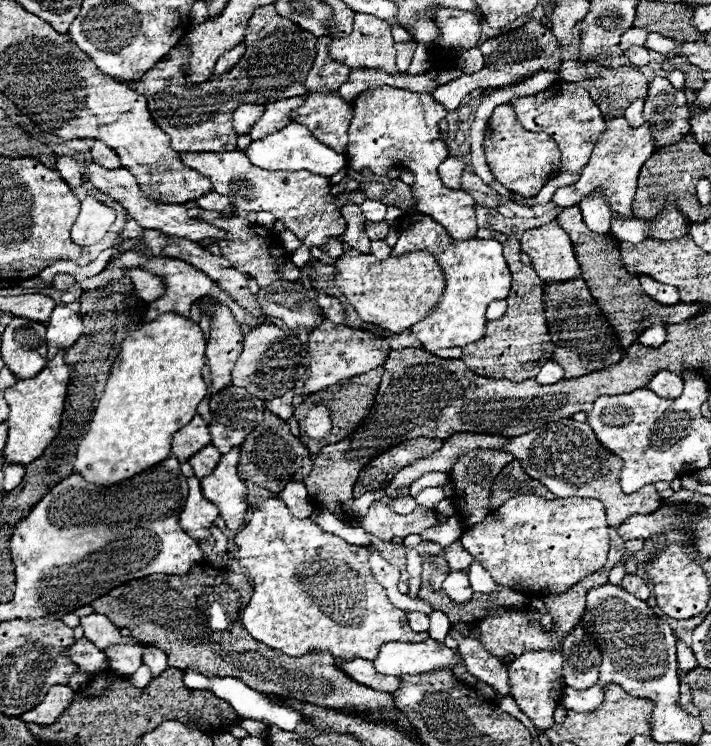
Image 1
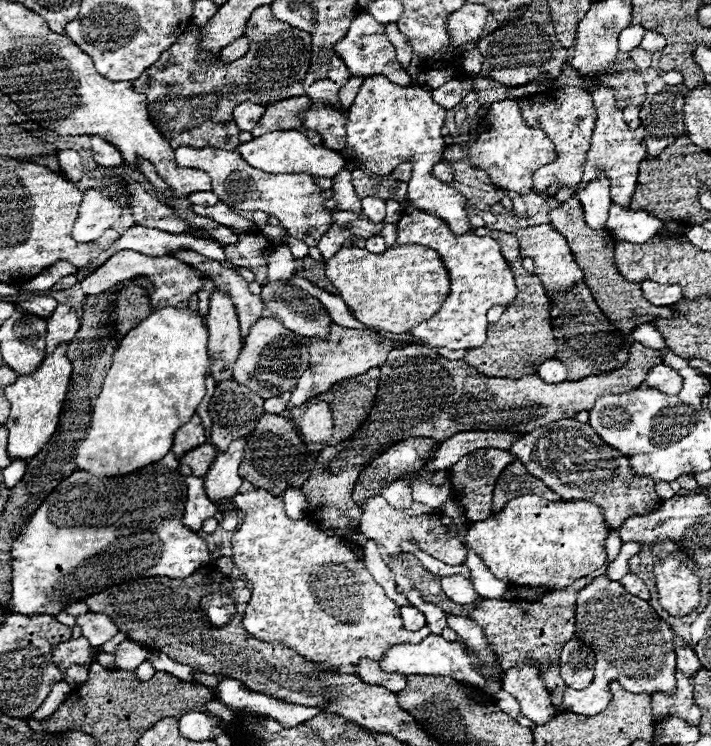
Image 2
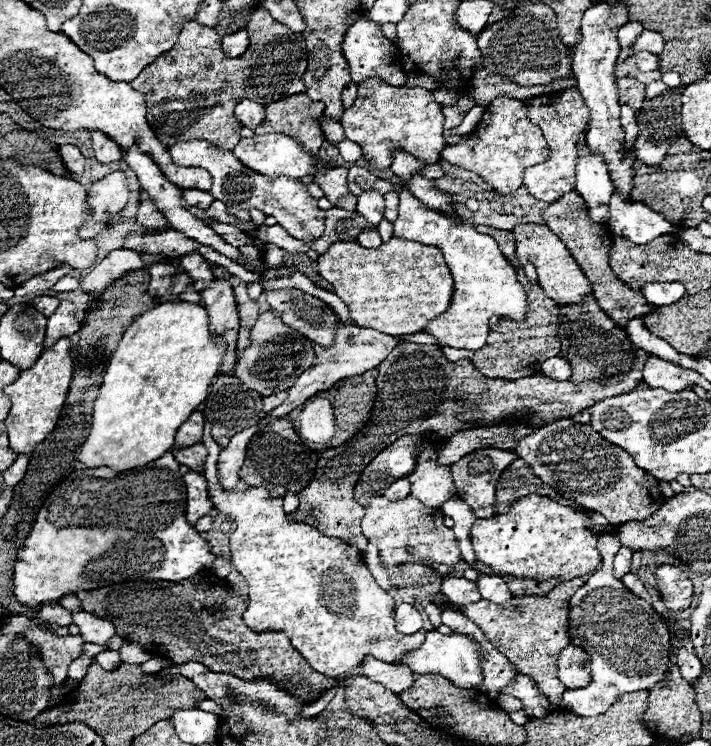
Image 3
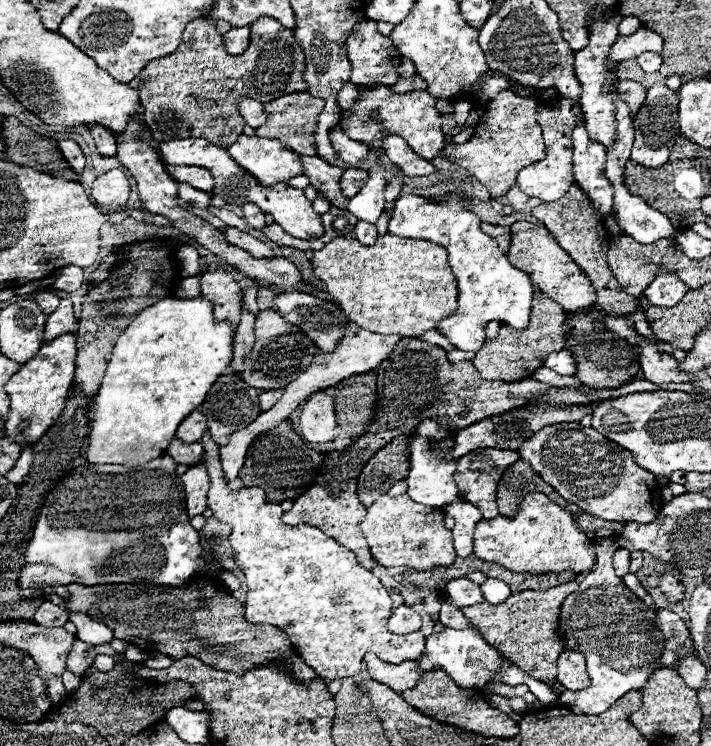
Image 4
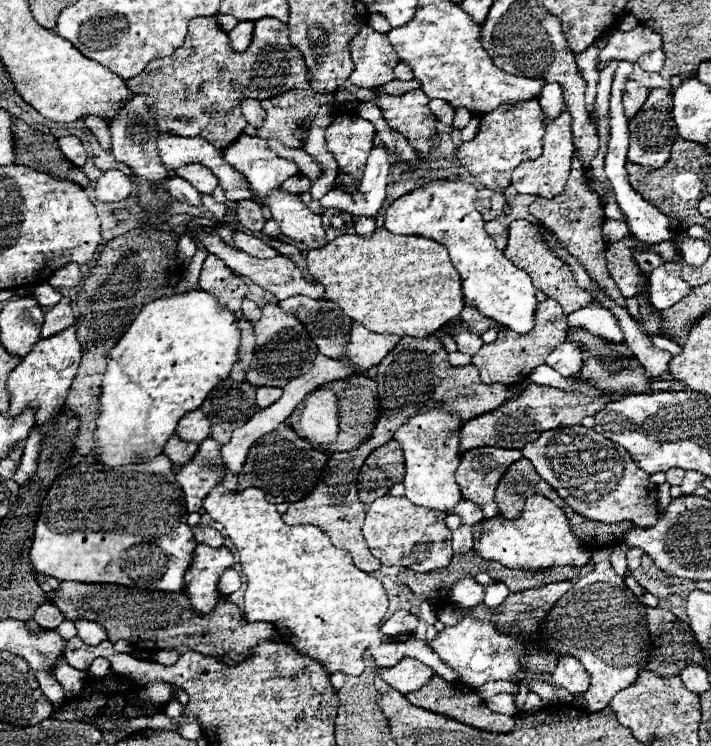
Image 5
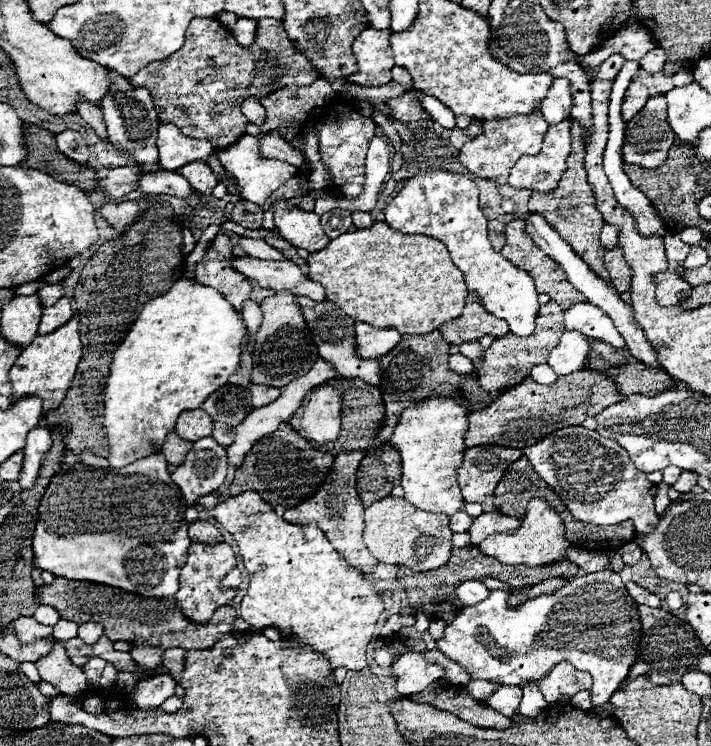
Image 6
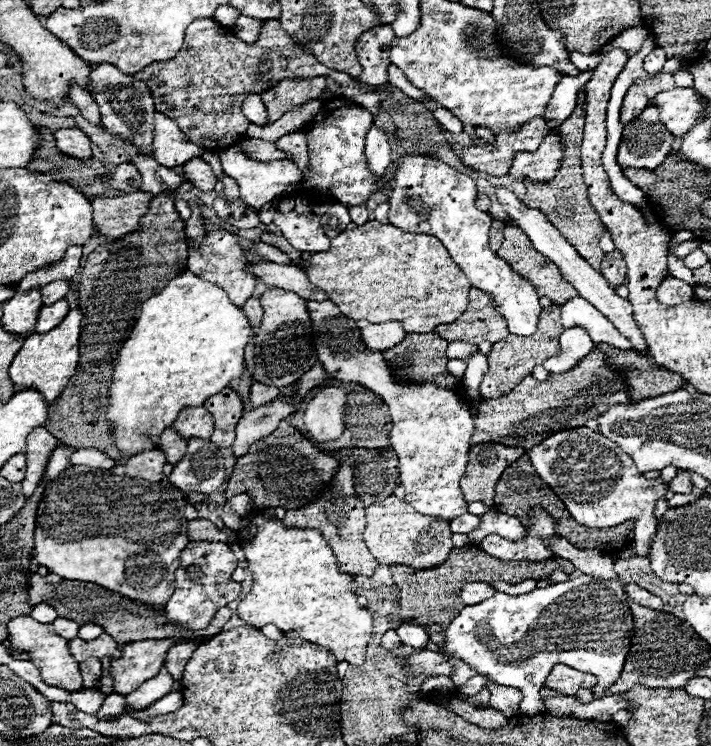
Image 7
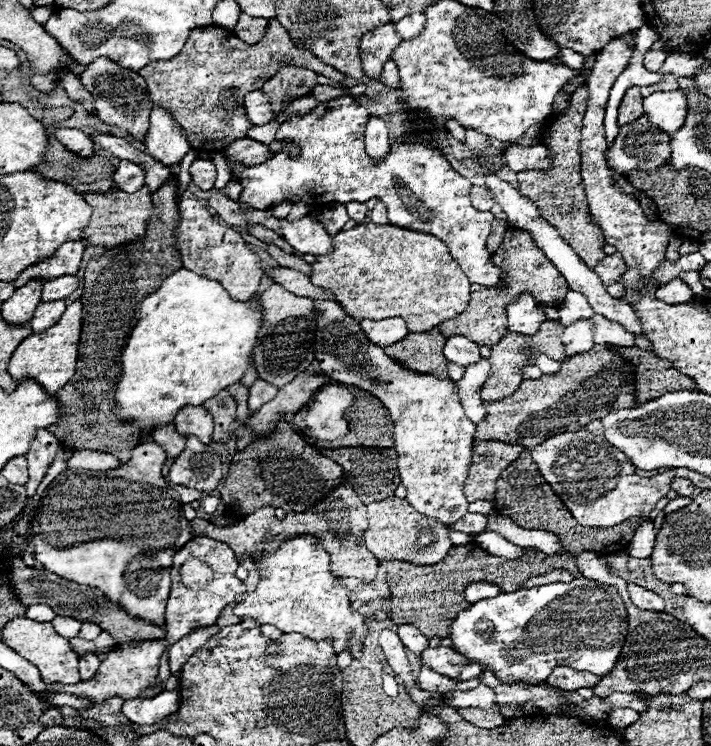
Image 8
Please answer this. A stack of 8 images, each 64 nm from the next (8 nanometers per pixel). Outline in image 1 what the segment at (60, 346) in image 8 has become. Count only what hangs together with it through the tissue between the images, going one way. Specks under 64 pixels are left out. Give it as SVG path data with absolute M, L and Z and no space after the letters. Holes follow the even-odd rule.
M60 352L54 360L48 362L48 366L40 374L36 374L34 378L18 380L12 388L4 390L4 398L10 406L8 440L2 454L4 464L28 466L30 462L34 462L44 454L48 444L58 436L68 382L70 382L70 366L64 362L64 352Z

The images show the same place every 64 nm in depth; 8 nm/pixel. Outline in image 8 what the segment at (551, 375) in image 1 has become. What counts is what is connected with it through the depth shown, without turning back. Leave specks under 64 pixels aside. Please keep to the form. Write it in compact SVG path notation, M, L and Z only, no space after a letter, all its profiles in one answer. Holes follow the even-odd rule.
M578 320L570 326L566 326L566 330L562 334L562 344L564 344L568 360L570 360L570 356L578 356L578 354L588 352L594 346L592 324L588 320ZM526 350L526 354L534 360L534 365L538 366L544 374L556 374L556 372L560 372L560 368L564 364L564 362L556 362L547 355L538 354L531 350Z

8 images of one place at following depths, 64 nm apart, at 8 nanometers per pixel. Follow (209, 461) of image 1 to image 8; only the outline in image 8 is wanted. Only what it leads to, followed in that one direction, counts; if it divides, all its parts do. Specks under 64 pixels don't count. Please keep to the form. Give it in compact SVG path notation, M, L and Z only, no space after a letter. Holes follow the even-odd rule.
M166 424L166 426L158 428L158 430L154 432L154 440L166 450L166 454L168 454L170 460L178 458L178 454L182 454L184 444L186 444L186 438L176 432L174 424Z

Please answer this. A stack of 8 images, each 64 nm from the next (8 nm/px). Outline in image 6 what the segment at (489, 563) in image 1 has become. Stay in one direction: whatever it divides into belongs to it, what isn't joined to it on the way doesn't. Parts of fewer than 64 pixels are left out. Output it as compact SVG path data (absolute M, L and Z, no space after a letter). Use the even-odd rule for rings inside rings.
M534 498L528 502L524 520L520 522L516 532L498 532L488 536L478 544L478 550L486 556L496 558L502 564L516 566L516 564L528 564L528 566L546 566L546 562L564 562L568 560L568 550L572 548L572 542L566 538L566 528L560 518L560 514L542 498Z

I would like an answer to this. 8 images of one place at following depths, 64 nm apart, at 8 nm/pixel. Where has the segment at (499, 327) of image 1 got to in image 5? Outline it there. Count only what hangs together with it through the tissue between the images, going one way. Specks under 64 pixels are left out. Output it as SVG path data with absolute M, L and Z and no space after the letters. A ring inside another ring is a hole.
M492 220L492 222L486 222L486 232L496 240L496 246L500 248L500 250L504 250L506 248L506 244L508 244L508 228L506 226L502 226L500 222L496 222L496 220ZM544 300L538 304L534 314L534 328L528 334L516 334L508 328L498 332L498 338L492 344L484 344L478 354L472 356L472 364L480 370L480 378L486 384L520 384L528 378L528 374L544 364L546 354L558 348L568 334L566 314L556 300Z

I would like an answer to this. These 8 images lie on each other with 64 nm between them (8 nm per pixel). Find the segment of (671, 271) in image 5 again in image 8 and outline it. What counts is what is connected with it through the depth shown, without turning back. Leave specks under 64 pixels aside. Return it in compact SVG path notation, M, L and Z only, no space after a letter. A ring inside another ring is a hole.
M670 280L668 284L656 288L656 298L666 304L684 304L694 298L694 292L682 280Z

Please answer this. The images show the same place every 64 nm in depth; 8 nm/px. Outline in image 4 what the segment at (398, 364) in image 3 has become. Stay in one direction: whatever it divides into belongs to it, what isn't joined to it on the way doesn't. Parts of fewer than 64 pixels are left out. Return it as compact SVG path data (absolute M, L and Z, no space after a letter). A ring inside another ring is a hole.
M402 338L394 352L378 366L378 404L374 414L374 424L362 434L354 444L344 450L326 452L320 474L302 496L296 498L292 510L284 512L286 524L310 524L320 528L324 534L334 538L338 544L354 550L358 562L366 566L366 570L374 570L378 564L370 556L370 548L366 538L362 536L360 522L366 514L366 506L360 504L356 496L356 480L364 468L364 464L376 454L380 448L390 444L394 438L402 434L410 434L422 420L434 420L446 426L452 432L458 432L470 424L476 424L484 418L492 418L498 414L506 414L526 404L534 404L536 398L544 396L544 400L552 406L584 406L602 402L602 396L586 394L582 390L570 390L552 386L546 382L538 382L534 378L524 378L518 382L502 382L502 380L484 380L472 362L466 366L456 366L448 362L446 350L432 346L428 342L416 338Z

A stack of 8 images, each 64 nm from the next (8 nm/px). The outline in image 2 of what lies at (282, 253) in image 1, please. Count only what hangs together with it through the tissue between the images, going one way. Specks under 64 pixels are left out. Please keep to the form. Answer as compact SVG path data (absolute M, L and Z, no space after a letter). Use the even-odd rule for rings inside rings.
M234 228L234 234L238 236L238 242L224 246L226 260L230 260L238 268L248 268L250 272L254 272L258 284L266 284L270 248L274 250L276 244L264 238L260 230L236 230Z

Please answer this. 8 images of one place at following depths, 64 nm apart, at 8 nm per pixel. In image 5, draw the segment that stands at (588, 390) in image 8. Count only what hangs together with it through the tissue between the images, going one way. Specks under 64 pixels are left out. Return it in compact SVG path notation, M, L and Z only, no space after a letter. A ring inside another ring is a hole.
M530 384L522 390L522 394L518 398L512 398L508 404L500 406L492 414L482 414L482 416L466 422L460 430L460 454L468 452L472 448L480 448L480 446L520 450L524 444L538 438L540 432L552 430L552 428L558 428L558 426L580 424L582 418L598 414L598 410L608 402L612 402L610 396L590 398L590 396L580 394L580 392Z

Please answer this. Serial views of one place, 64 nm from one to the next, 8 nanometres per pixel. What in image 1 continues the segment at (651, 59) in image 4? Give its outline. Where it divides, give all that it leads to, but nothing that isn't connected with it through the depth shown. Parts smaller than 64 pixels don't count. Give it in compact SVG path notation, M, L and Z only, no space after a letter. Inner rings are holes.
M632 46L624 52L624 56L634 64L634 66L646 66L650 62L648 50L644 46Z

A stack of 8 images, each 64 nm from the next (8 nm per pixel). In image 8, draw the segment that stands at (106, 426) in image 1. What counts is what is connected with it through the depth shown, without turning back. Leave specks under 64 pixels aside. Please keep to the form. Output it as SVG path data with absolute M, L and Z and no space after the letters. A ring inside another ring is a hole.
M184 268L174 272L154 294L142 300L140 318L122 352L114 414L140 430L140 444L150 442L152 430L174 422L180 408L202 406L218 390L242 380L262 318L262 310L250 308L250 300L232 300L220 282Z

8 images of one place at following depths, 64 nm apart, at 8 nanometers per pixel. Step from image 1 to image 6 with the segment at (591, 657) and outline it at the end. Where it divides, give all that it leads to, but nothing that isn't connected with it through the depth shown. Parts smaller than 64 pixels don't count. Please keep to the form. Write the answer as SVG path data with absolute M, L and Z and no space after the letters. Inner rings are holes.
M560 662L556 664L550 674L538 682L540 692L544 694L546 702L556 702L560 694L570 694L574 696L576 692L582 690L590 690L592 686L592 678L588 672L582 672L578 668L574 668L570 662Z

